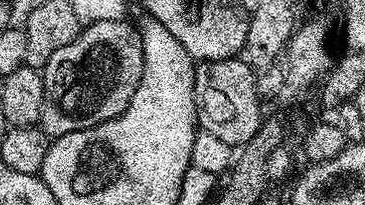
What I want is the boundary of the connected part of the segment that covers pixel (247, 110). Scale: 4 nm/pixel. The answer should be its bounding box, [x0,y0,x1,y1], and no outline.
[195,57,265,148]

